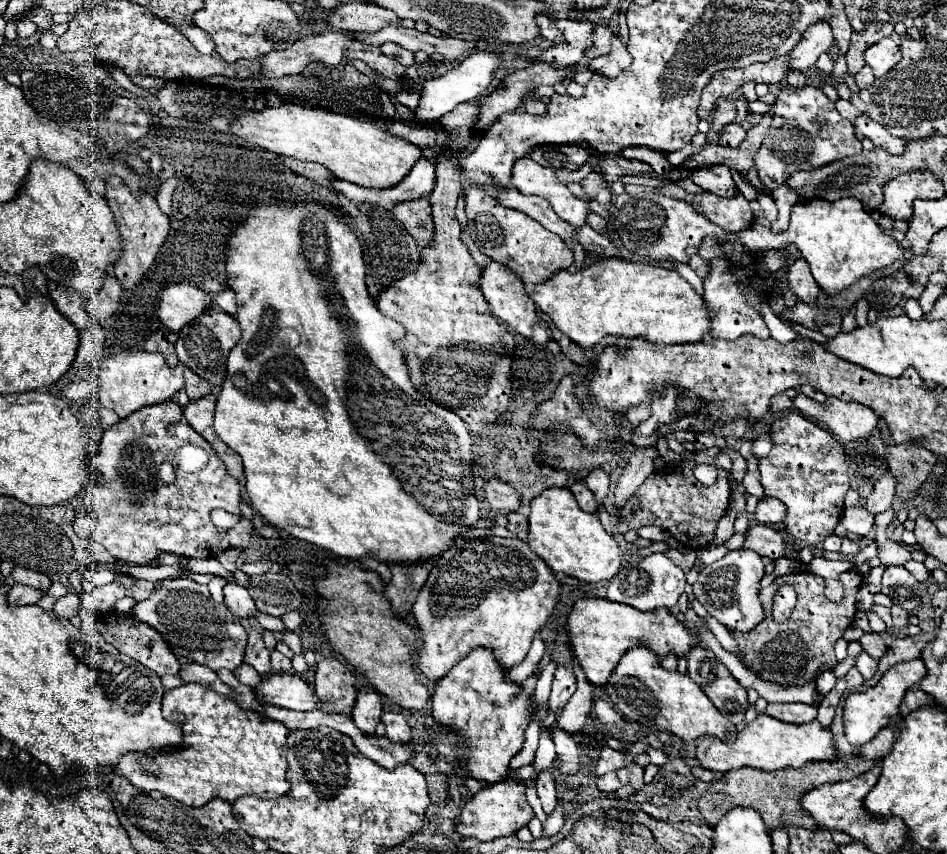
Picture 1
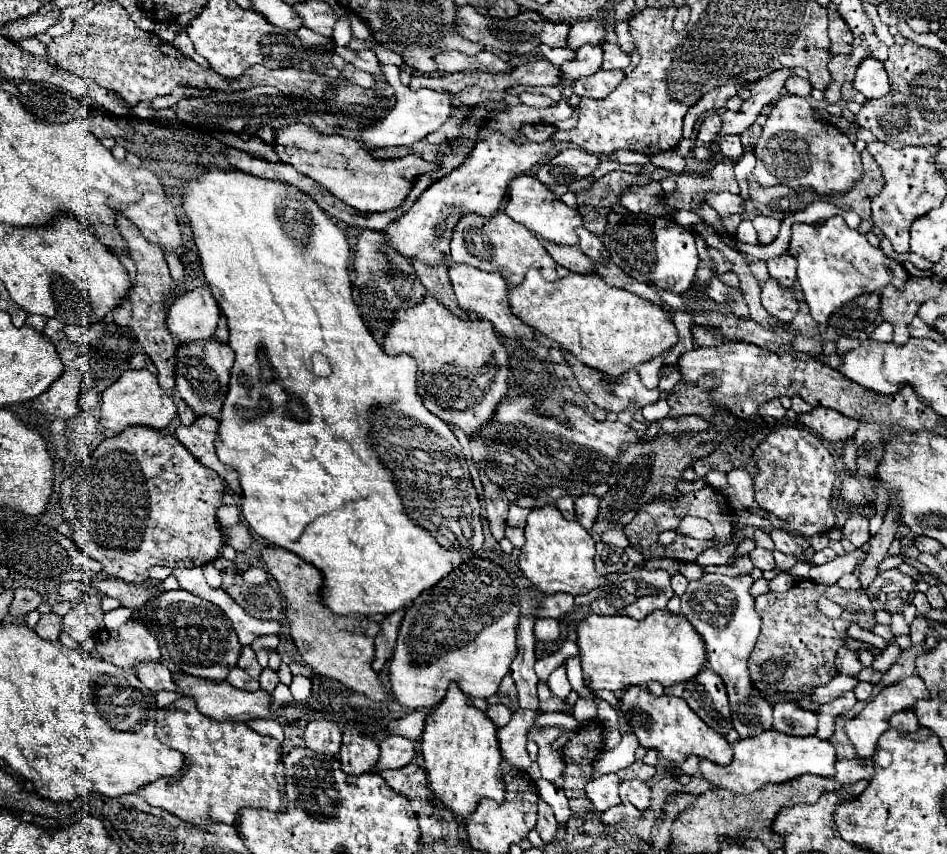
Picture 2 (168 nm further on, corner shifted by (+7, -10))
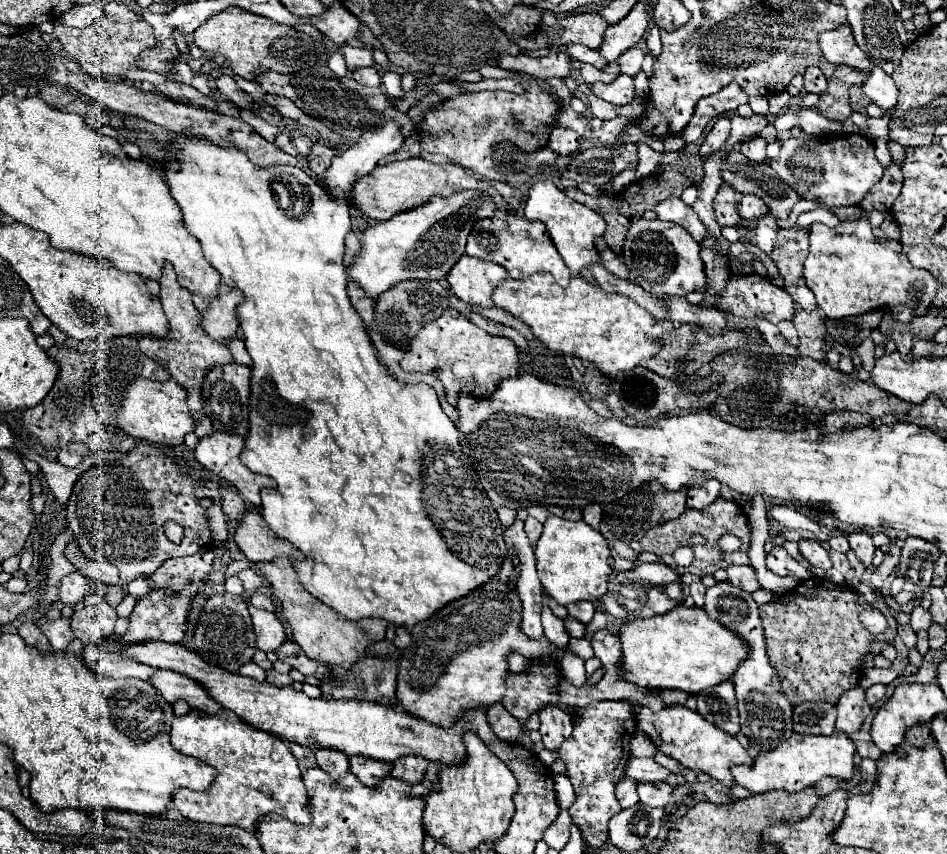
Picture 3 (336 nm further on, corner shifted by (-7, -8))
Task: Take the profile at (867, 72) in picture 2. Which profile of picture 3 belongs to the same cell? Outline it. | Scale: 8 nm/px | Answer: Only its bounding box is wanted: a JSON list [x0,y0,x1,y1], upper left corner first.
[863,68,897,110]

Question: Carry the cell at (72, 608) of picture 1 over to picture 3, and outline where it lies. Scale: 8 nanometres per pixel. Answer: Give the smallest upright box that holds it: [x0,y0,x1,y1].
[41,618,75,652]

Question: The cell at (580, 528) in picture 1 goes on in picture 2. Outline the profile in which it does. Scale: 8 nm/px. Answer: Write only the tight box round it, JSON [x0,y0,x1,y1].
[519,506,607,594]

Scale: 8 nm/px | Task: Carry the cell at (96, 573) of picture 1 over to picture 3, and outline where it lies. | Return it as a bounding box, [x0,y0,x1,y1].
[59,572,89,606]

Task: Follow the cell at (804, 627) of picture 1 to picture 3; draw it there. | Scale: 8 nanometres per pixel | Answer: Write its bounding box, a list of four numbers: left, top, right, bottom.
[759,578,897,706]

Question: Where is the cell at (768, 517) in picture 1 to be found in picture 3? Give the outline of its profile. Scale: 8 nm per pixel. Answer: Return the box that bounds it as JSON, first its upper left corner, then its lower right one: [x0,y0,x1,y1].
[799,540,831,570]

